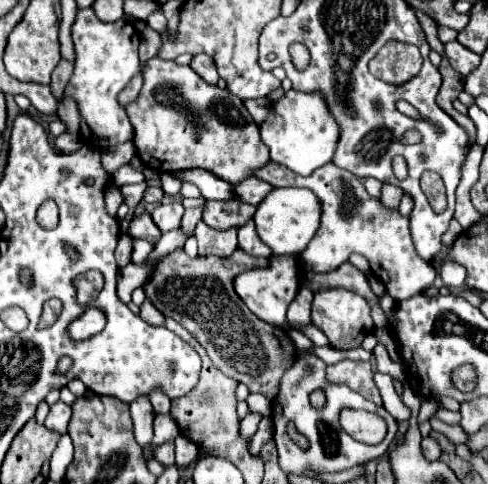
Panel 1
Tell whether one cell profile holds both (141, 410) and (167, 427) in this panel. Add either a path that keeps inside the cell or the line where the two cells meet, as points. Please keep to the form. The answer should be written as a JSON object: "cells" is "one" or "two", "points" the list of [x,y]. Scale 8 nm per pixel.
{"cells":"two","points":[[142,447],[149,445],[151,443],[151,440],[153,439],[153,421],[156,414]]}

